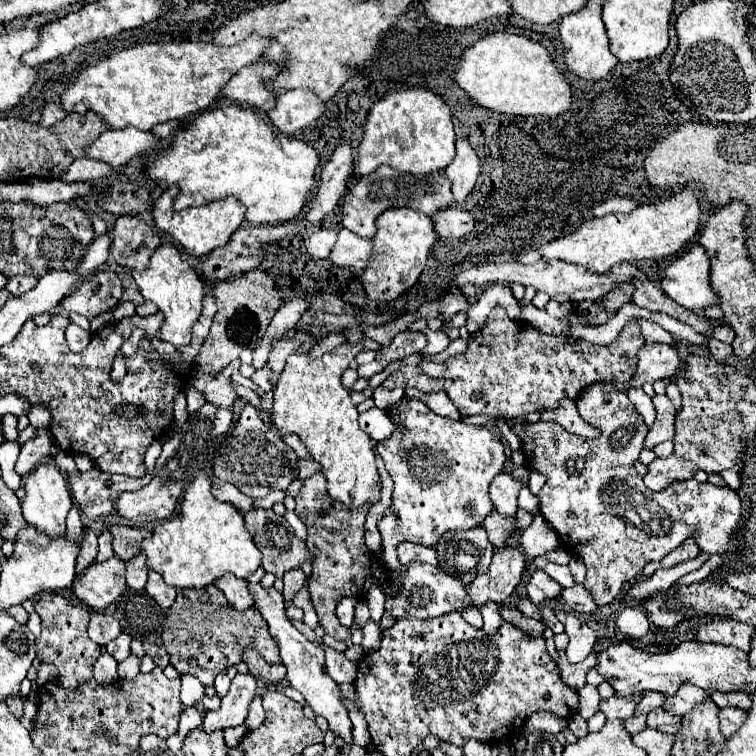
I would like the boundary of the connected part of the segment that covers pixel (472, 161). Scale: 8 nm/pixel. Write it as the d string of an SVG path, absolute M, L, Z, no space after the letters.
M456 140L456 156L452 164L446 168L446 174L452 180L454 198L458 202L464 202L478 178L478 156L466 140Z

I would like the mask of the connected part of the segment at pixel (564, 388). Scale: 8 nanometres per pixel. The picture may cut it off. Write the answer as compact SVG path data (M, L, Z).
M496 308L484 326L468 340L468 350L446 360L446 380L432 380L418 366L402 366L382 386L414 386L422 392L446 390L456 408L464 414L488 414L494 418L514 420L530 412L558 410L560 400L578 400L580 392L594 382L628 382L634 376L638 350L644 346L638 322L630 320L618 338L608 346L598 346L568 334L548 336L528 324L510 320L502 308Z

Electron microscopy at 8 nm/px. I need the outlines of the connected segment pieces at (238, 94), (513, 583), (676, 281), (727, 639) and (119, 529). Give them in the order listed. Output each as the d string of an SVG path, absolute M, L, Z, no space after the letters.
M260 60L242 68L224 88L224 96L242 106L254 106L254 110L270 112L276 108L276 94L266 86L268 80L276 78L282 70L280 64Z
M504 546L496 550L488 572L478 576L468 586L472 606L480 608L490 600L502 604L520 584L524 568L526 568L526 556L518 546Z
M700 244L662 266L662 288L672 300L692 312L718 306L720 302L710 288L710 262Z
M716 616L712 622L700 626L698 634L696 634L696 640L698 642L714 642L714 644L724 644L724 646L736 646L744 652L750 650L750 640L734 640L732 636L740 636L742 632L752 632L752 626L748 624L742 624L742 622L736 622L732 618L722 618L722 616Z
M124 524L110 526L110 532L114 536L114 552L124 562L128 562L130 558L134 558L142 552L142 540L148 536L148 532L144 528L132 528L132 526L124 526Z

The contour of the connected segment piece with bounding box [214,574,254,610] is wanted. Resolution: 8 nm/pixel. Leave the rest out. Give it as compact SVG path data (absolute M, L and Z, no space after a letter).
M228 574L228 576L222 576L220 580L216 580L214 584L216 584L216 588L220 588L224 592L224 596L228 598L228 602L234 608L246 610L246 608L254 606L254 600L248 592L248 582L246 580L240 580L240 578Z

